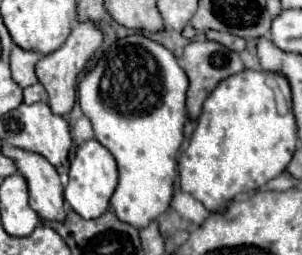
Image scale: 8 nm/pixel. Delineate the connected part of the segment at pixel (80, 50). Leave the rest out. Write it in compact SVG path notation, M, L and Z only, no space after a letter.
M78 21L72 27L70 37L66 39L66 43L62 47L58 47L56 51L44 55L38 63L36 63L36 77L38 81L44 85L44 89L48 91L48 105L54 113L58 115L68 115L70 109L76 103L76 85L78 85L78 75L86 69L88 61L94 57L94 53L102 47L102 31L94 21Z

